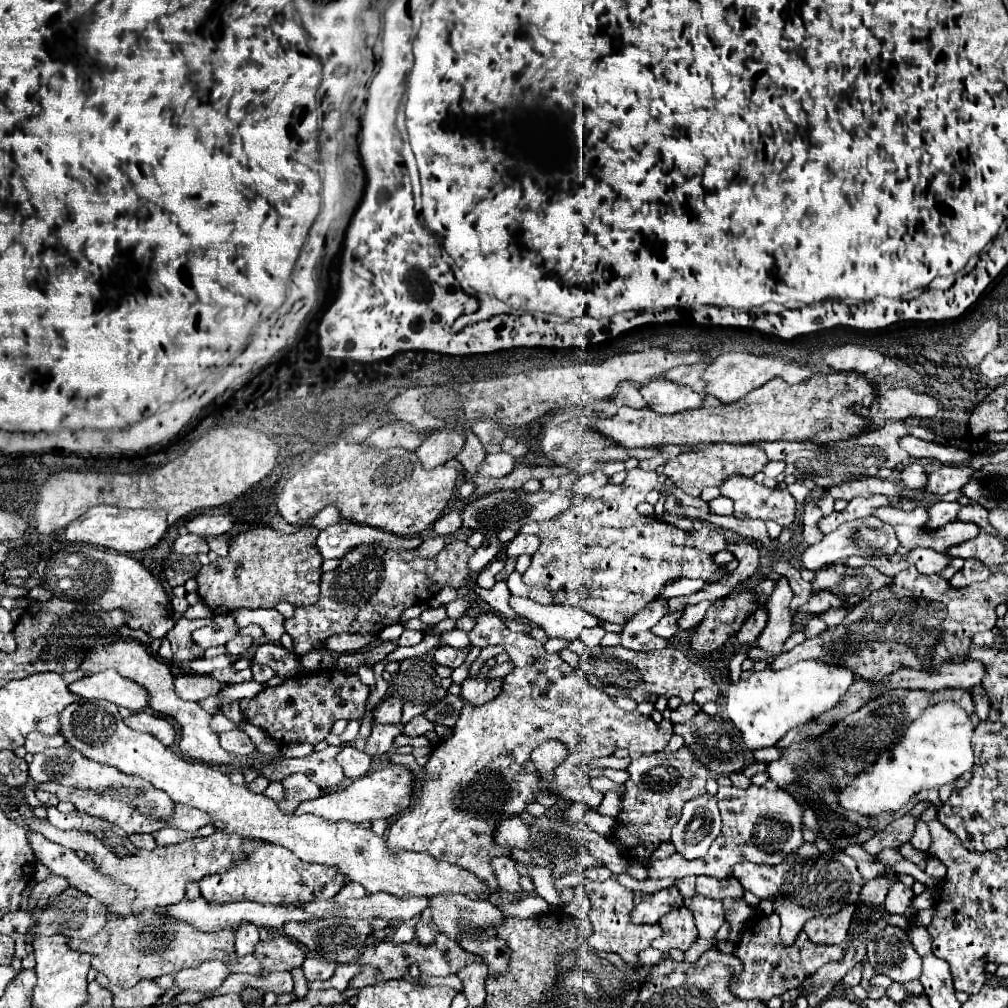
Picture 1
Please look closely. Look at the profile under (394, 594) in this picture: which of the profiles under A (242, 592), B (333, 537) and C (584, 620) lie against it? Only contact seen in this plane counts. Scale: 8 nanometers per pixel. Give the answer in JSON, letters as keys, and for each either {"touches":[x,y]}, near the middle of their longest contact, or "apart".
{"A":{"touches":[317,599]},"B":{"touches":[378,544]},"C":{"touches":[512,608]}}

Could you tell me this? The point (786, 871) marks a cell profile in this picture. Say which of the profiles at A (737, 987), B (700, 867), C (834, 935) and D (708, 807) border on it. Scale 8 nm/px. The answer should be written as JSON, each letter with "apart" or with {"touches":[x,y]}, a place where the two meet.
{"A":{"touches":[780,937]},"B":{"touches":[759,863]},"C":{"touches":[827,915]},"D":"apart"}

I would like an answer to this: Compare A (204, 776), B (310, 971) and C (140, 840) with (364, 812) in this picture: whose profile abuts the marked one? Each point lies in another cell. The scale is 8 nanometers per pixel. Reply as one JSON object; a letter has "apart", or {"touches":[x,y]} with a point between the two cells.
{"A":{"touches":[326,818]},"B":"apart","C":"apart"}

